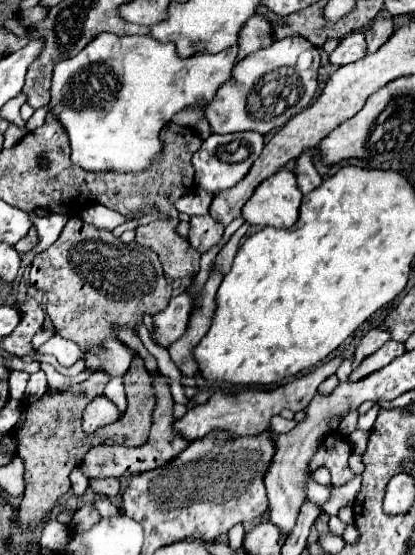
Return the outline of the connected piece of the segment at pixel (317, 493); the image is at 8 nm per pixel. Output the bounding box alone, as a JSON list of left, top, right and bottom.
[307,474,333,504]

